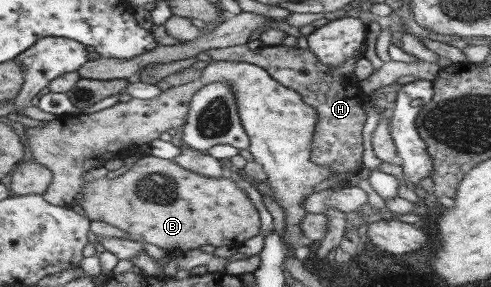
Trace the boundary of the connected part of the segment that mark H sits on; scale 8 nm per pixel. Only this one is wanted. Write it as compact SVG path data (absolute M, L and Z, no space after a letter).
M247 45L229 47L229 49L215 49L209 51L213 59L239 60L263 67L272 79L276 79L285 87L293 88L301 93L305 103L317 110L319 121L313 135L312 151L313 163L319 166L329 166L333 173L330 179L338 179L330 188L339 189L350 187L348 179L353 177L363 166L363 129L367 123L365 113L365 95L361 93L361 82L344 78L337 69L325 65L317 54L308 46L287 47L263 45L258 50L249 49Z

